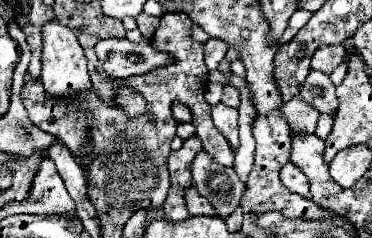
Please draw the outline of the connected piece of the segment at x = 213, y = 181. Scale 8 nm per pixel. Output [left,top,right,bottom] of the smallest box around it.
[192,150,246,220]

